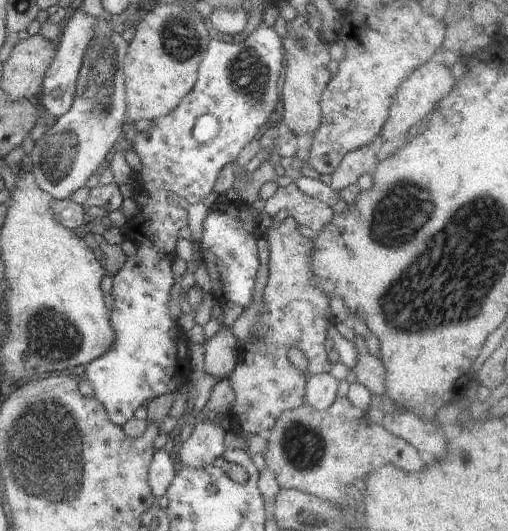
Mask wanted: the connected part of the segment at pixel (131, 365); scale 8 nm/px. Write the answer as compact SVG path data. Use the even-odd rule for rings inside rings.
M264 25L256 28L251 35L244 39L243 42L228 43L212 38L207 43L206 51L204 52L202 61L198 66L198 79L196 80L192 91L180 100L180 103L176 106L176 109L173 109L170 113L168 113L168 115L153 119L150 127L148 127L146 131L136 133L134 141L127 144L132 147L133 151L135 151L136 155L140 158L142 164L140 170L137 172L132 171L132 173L138 173L140 177L137 177L138 180L134 181L131 186L135 191L148 191L148 201L143 205L138 205L137 214L131 218L128 218L128 222L121 228L124 235L135 245L137 245L136 253L127 256L126 261L122 264L122 267L116 272L116 275L113 275L113 288L111 295L112 299L114 299L114 305L112 305L113 308L111 310L110 321L115 336L113 337L112 345L102 355L99 355L96 359L94 359L94 361L86 364L84 375L86 383L91 387L89 394L93 395L104 406L110 421L112 421L114 425L122 428L128 420L134 418L136 409L138 409L142 403L152 401L152 399L156 399L156 397L160 395L166 395L166 393L172 393L174 391L178 392L190 382L191 375L195 370L190 363L188 350L189 343L185 337L185 333L178 326L177 321L170 316L170 290L175 282L174 272L172 272L172 264L176 257L175 242L180 236L178 231L180 231L181 228L188 226L188 212L182 207L171 205L168 202L168 196L174 193L174 195L178 195L178 197L182 197L182 199L188 201L190 205L196 205L196 203L202 202L202 199L204 199L207 195L210 195L212 192L212 187L214 187L214 183L216 183L216 179L218 179L220 169L222 169L224 165L228 165L228 163L235 163L236 157L238 157L240 151L242 151L242 149L244 149L244 147L246 147L252 139L259 137L263 128L267 126L269 117L274 113L276 103L278 103L278 100L280 99L281 74L284 70L284 53L285 49L283 48L281 37L276 34L274 28L267 28ZM206 113L210 113L210 115L217 117L221 128L218 135L216 135L214 139L210 139L210 141L206 141L206 143L198 143L198 141L192 137L192 129L194 129L194 125L196 125L196 119L198 119L200 115L206 115Z

